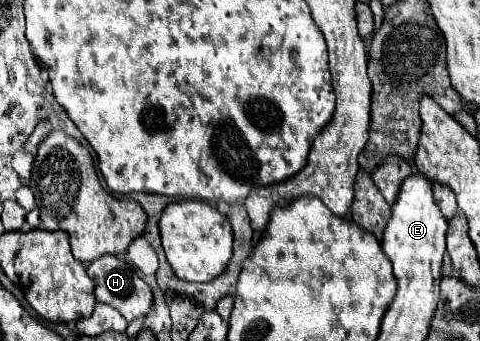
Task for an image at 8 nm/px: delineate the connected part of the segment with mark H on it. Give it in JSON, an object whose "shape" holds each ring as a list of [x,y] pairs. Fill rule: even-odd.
{"shape":[[[105,254],[97,260],[91,260],[87,266],[87,274],[95,282],[95,298],[99,302],[105,302],[105,304],[117,308],[127,322],[131,322],[135,318],[143,318],[149,312],[151,300],[153,300],[151,288],[137,276],[137,272],[121,256]]]}

